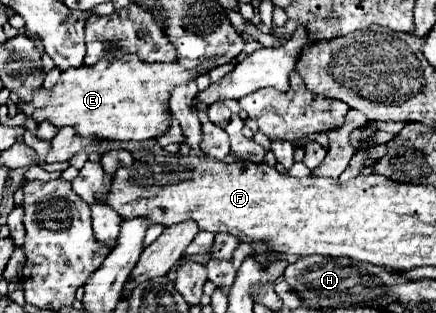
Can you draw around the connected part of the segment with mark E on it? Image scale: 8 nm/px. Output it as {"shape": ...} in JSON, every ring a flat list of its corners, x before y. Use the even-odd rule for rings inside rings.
{"shape":[[127,54,119,60,99,60,93,66,79,66,61,72,57,84,51,90,39,88,33,94,31,102,17,102,17,110,23,112,27,118,41,124,43,120,51,122,55,128,71,126,81,138,99,138,99,140,149,140,157,138,169,128,169,94,177,84,187,84,195,80,201,70,185,70,179,62,159,64,159,62,141,62,135,54]]}

